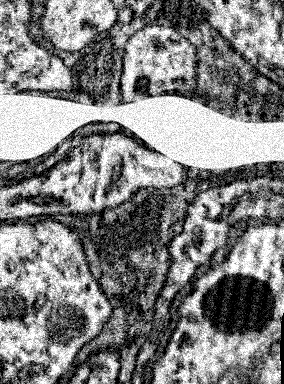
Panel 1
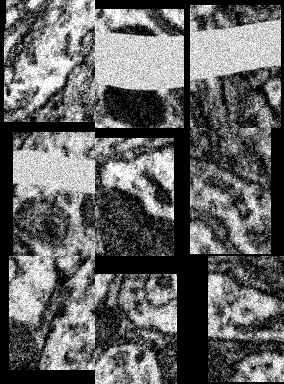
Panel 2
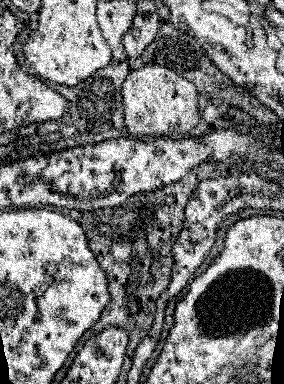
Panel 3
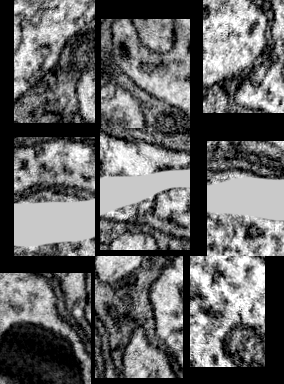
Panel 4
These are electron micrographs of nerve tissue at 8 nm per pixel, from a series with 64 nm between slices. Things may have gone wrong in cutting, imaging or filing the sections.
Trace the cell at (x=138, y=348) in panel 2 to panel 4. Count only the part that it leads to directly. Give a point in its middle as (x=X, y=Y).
(x=111, y=123)

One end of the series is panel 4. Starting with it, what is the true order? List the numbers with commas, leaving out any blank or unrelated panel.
4, 3, 1, 2

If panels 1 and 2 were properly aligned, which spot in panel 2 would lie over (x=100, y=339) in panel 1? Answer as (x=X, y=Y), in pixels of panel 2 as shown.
(x=276, y=118)

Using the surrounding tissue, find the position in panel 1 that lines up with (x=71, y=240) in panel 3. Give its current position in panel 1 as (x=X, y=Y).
(x=71, y=248)

